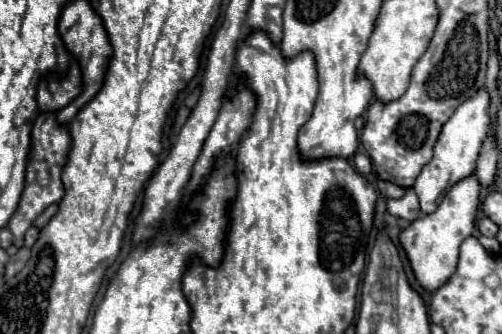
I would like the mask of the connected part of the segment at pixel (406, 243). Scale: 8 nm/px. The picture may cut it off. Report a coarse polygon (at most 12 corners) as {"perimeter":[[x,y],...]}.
{"perimeter":[[459,180],[399,236],[423,288],[455,272],[481,184]]}

